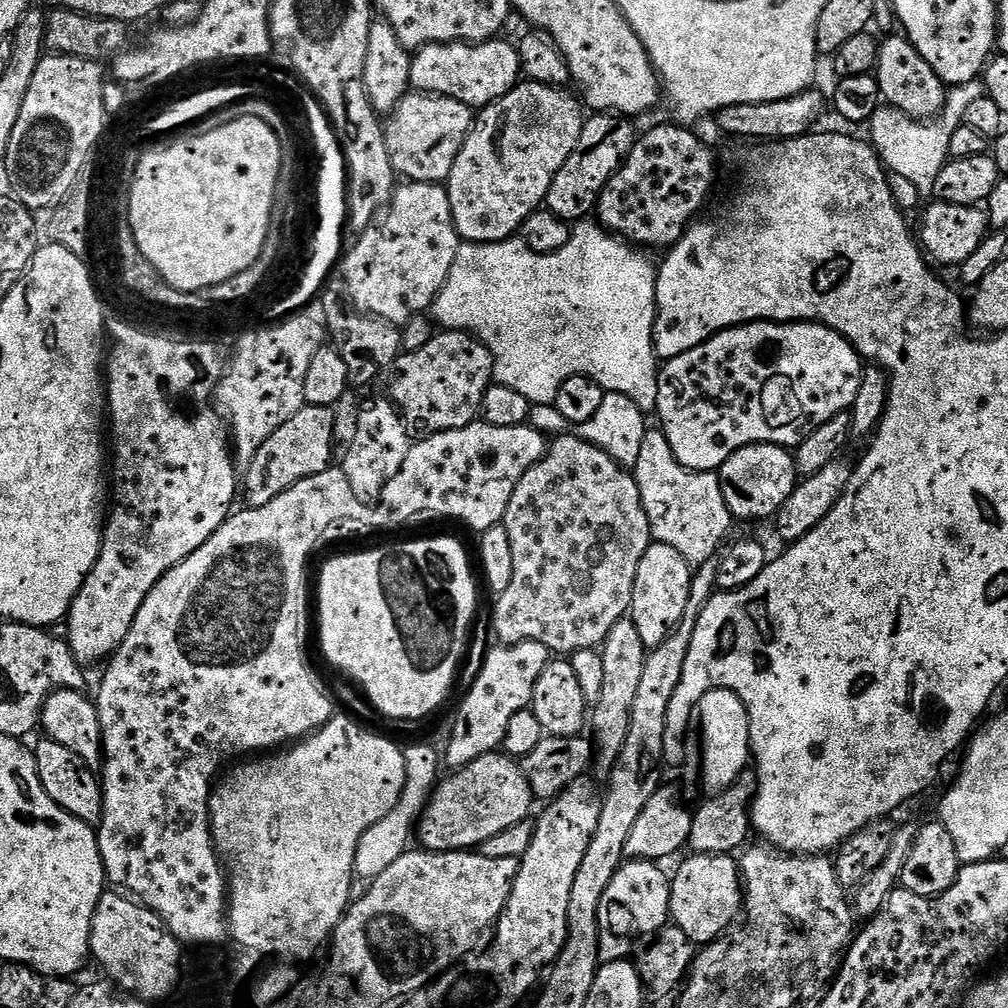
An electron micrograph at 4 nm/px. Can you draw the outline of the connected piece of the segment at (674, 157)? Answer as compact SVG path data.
M667 123L650 129L645 136L643 133L637 139L630 154L624 157L620 169L606 182L600 201L596 203L595 215L603 227L621 240L644 250L667 250L678 243L693 221L703 213L700 211L716 184L716 156L711 146L703 144L692 133L695 131L691 127Z

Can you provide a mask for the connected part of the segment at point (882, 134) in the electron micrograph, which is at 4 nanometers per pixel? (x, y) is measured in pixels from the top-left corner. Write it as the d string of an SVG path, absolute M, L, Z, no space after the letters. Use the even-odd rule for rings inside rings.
M981 79L971 80L968 83L953 85L947 94L947 102L943 110L932 121L911 119L902 111L889 105L881 105L869 120L869 129L872 128L870 142L876 149L881 163L895 176L910 182L915 190L925 200L933 197L934 183L941 174L949 158L950 141L954 131L963 124L967 107L986 94L984 83Z

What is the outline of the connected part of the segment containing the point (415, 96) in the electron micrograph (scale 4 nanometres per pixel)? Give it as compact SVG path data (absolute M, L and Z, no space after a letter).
M409 91L396 105L396 111L387 117L384 124L386 150L390 150L390 162L396 167L397 173L405 181L438 184L447 181L450 170L454 170L454 162L466 142L472 129L474 110L454 98L445 96L429 96L426 92Z

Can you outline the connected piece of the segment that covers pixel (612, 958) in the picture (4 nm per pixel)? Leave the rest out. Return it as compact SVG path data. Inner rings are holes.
M627 861L606 886L598 908L599 960L601 965L627 959L637 936L655 935L669 921L671 881L655 861Z

